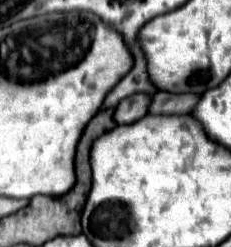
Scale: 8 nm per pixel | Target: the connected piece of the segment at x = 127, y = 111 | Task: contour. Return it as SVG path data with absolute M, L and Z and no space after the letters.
M143 93L131 95L131 97L123 99L123 101L117 105L113 119L115 119L117 125L135 123L135 121L139 121L141 117L147 115L147 107L149 107L149 95L143 95Z

